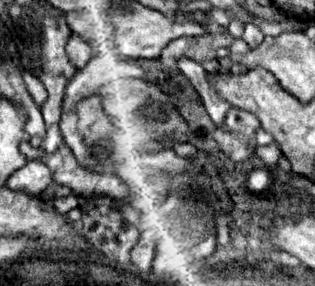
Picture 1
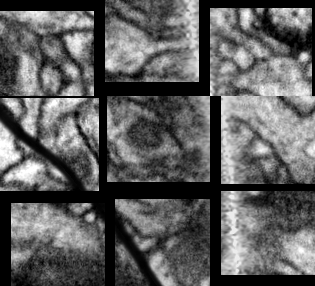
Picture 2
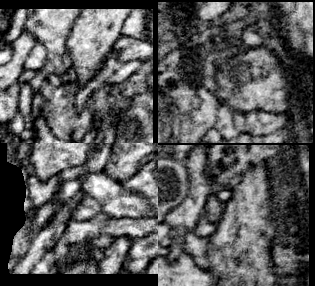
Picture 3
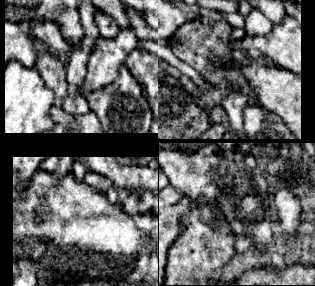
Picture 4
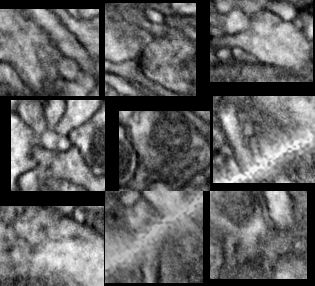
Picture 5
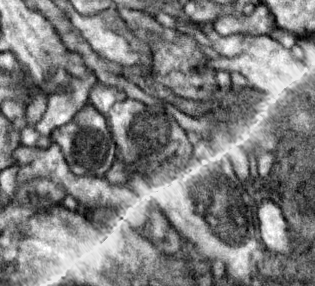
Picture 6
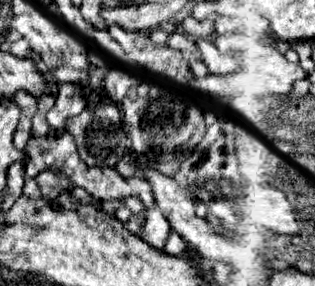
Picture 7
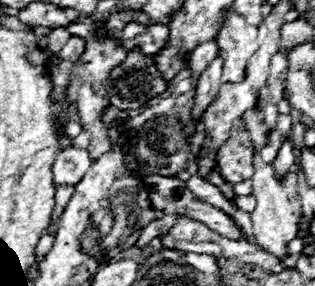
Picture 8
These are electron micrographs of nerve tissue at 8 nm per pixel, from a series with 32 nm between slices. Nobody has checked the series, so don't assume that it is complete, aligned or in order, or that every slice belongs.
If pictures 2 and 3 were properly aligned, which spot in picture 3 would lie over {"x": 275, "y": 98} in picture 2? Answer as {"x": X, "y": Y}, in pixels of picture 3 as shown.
{"x": 82, "y": 21}

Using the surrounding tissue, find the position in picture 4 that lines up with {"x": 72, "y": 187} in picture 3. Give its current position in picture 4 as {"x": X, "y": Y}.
{"x": 130, "y": 12}

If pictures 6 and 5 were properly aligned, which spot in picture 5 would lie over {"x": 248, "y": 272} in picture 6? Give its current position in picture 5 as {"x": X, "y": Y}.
{"x": 258, "y": 251}

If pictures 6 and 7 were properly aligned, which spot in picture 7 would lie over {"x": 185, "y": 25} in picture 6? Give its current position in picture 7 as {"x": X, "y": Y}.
{"x": 182, "y": 42}

